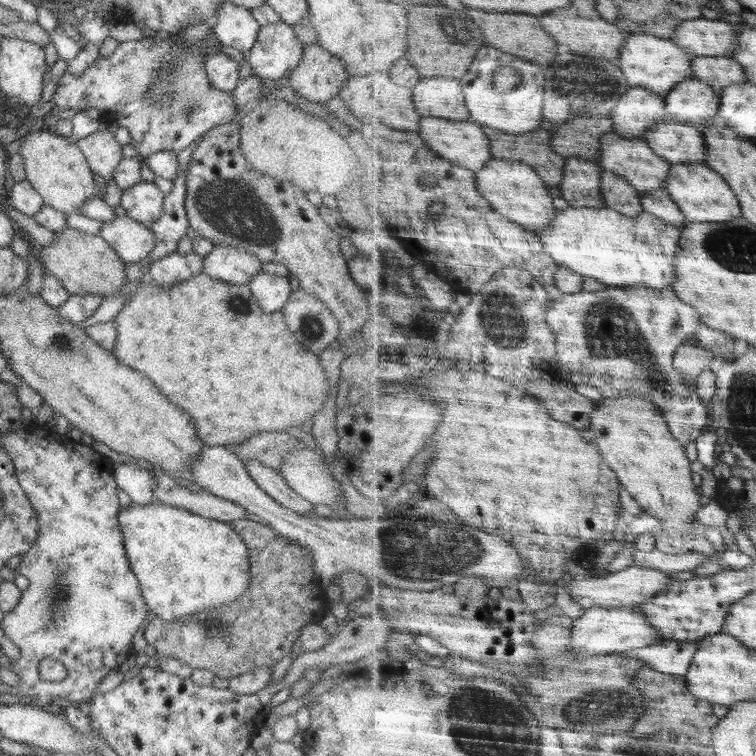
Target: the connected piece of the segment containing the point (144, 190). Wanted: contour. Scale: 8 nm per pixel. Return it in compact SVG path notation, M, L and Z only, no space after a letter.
M140 181L123 190L120 204L128 217L142 224L152 224L163 212L163 193L153 181Z

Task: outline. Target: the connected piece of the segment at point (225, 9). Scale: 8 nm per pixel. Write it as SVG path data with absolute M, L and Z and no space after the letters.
M225 1L214 17L213 35L216 41L248 53L259 36L260 24L249 8Z

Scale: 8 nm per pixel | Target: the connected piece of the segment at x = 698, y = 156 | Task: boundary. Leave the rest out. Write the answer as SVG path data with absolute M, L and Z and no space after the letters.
M666 122L652 126L643 137L656 153L680 164L708 160L708 141L701 128L688 123Z

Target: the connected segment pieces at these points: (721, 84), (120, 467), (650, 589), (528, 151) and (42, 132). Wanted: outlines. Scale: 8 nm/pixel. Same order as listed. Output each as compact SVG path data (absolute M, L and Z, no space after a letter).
M699 56L692 64L692 75L711 83L720 91L728 86L750 82L748 71L732 56Z
M114 462L112 472L118 488L128 494L133 504L144 507L155 500L154 471L140 469L134 462Z
M633 564L631 567L627 567L626 569L615 573L610 573L606 576L583 580L572 578L570 582L563 581L561 585L570 592L574 600L580 602L580 605L586 611L596 606L610 608L620 606L632 607L642 604L642 602L652 600L654 596L658 596L658 594L670 590L672 582L675 582L672 573Z
M485 125L484 129L492 139L492 154L496 159L520 161L535 167L550 187L560 187L563 184L568 158L552 146L551 130L540 127L538 130L532 130L531 133L512 134Z
M39 125L22 137L19 152L24 159L26 180L43 198L46 205L52 206L66 216L80 212L88 198L96 197L96 181L92 169L80 147L70 144L67 137L57 135L51 129Z

